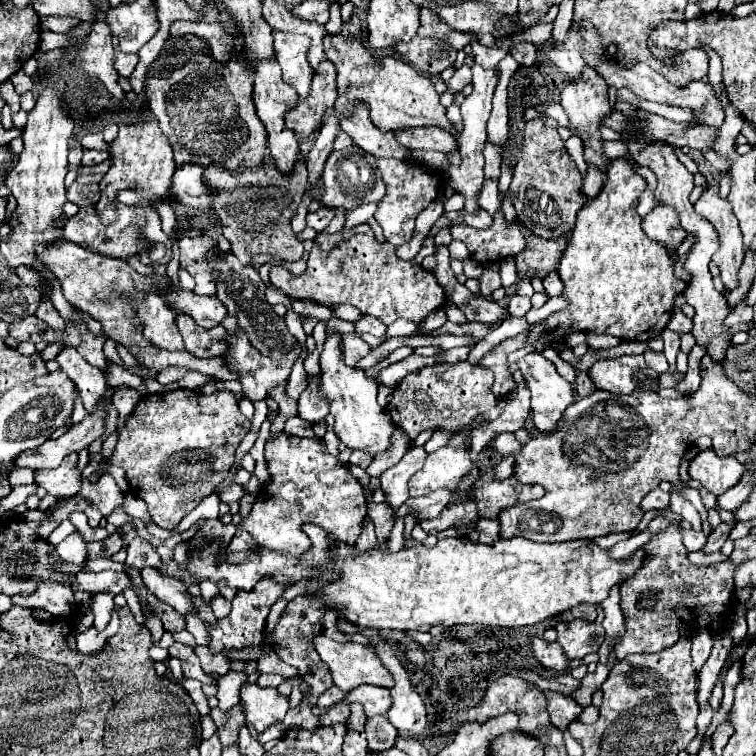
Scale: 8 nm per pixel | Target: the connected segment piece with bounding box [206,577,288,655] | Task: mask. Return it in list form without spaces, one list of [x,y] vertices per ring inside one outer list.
[[[264,577],[258,581],[252,591],[238,591],[232,599],[232,611],[228,617],[218,619],[216,623],[206,623],[206,631],[210,635],[210,651],[212,655],[222,653],[224,649],[260,649],[264,643],[266,617],[270,607],[284,595],[288,585],[274,581],[272,577]]]

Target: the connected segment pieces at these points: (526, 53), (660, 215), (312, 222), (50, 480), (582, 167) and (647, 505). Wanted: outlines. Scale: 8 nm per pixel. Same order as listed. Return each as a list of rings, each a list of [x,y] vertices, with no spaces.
[[[525,42],[523,46],[513,46],[511,55],[519,65],[531,67],[536,60],[537,48],[533,43]]]
[[[656,205],[654,211],[646,215],[642,227],[652,241],[662,243],[668,251],[676,249],[686,237],[686,233],[682,233],[682,227],[678,227],[678,213],[672,207]]]
[[[320,207],[318,211],[306,215],[306,225],[312,227],[312,229],[316,229],[316,231],[322,231],[322,229],[328,227],[328,223],[334,219],[334,215],[336,215],[336,209],[332,209],[332,207]]]
[[[70,453],[56,469],[40,469],[34,471],[36,485],[44,487],[50,495],[56,497],[72,497],[80,491],[80,473],[76,469],[78,455]]]
[[[572,135],[566,141],[565,147],[568,153],[570,153],[572,160],[576,163],[576,166],[578,167],[578,170],[580,171],[582,177],[585,177],[587,164],[584,159],[583,142],[579,137]]]
[[[652,491],[652,493],[642,501],[642,509],[644,509],[644,511],[654,509],[654,507],[668,507],[668,505],[670,505],[670,503],[662,501],[662,497],[660,497],[660,493],[658,493],[658,491]]]

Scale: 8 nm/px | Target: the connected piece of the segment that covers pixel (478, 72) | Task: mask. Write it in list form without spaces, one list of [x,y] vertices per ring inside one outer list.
[[[478,63],[472,65],[472,85],[474,85],[474,91],[472,91],[472,95],[466,97],[466,101],[460,107],[462,109],[462,119],[464,119],[464,131],[458,137],[458,151],[460,151],[460,157],[462,157],[462,165],[460,167],[448,167],[448,171],[446,171],[446,183],[454,191],[466,195],[466,211],[470,211],[470,213],[474,213],[478,209],[476,195],[478,195],[478,191],[482,187],[482,181],[484,181],[484,173],[482,173],[482,165],[484,165],[482,147],[486,143],[486,121],[490,117],[492,95],[494,95],[496,83],[498,83],[496,69],[484,69]]]

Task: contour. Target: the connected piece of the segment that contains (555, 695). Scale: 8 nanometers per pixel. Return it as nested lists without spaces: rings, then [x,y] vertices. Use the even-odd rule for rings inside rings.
[[[544,691],[548,701],[548,713],[554,727],[558,727],[562,733],[570,729],[572,723],[578,721],[578,715],[582,713],[582,707],[574,703],[572,697],[558,693],[558,691]]]

